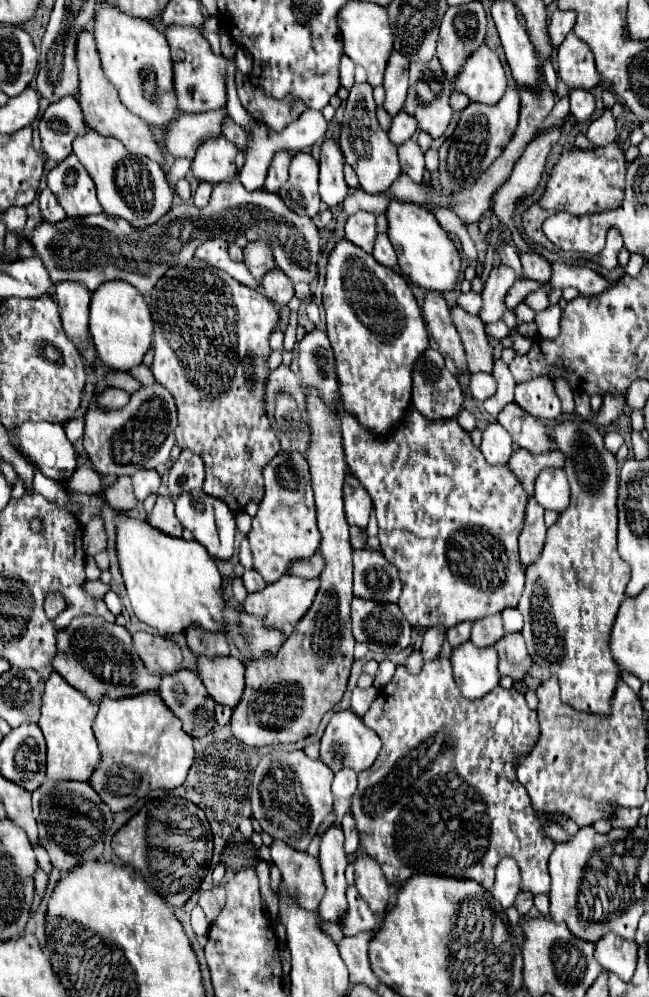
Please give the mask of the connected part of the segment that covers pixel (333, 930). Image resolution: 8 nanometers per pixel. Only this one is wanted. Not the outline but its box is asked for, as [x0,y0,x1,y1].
[320,920,344,944]

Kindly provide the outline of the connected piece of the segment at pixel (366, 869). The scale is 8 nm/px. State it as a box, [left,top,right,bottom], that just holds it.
[354,854,390,920]

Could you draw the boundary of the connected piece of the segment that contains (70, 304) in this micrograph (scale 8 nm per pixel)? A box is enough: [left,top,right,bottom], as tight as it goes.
[56,280,92,348]

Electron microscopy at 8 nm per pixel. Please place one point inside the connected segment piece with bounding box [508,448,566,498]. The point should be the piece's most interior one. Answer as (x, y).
(526, 466)

